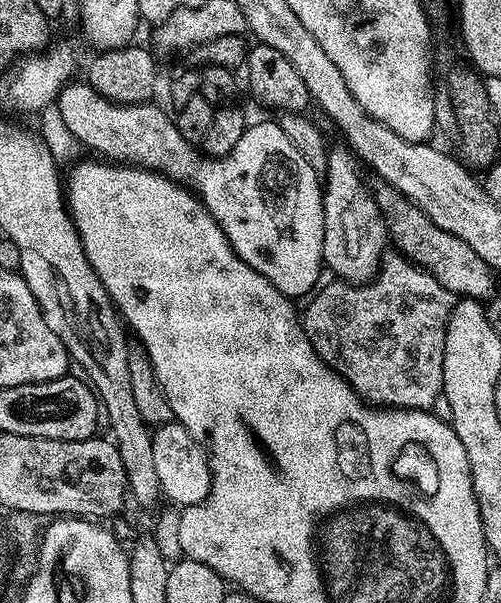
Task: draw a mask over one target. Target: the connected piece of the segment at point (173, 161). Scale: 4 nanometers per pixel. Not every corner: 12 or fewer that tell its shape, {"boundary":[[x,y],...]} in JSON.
{"boundary":[[55,103],[101,158],[192,190],[289,299],[321,280],[324,190],[275,121],[203,157],[153,103]]}

